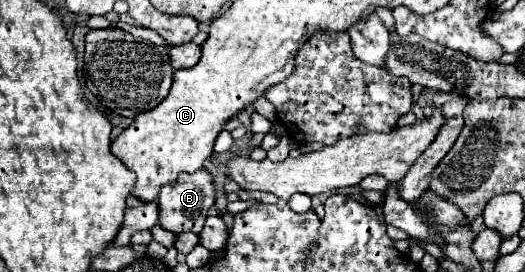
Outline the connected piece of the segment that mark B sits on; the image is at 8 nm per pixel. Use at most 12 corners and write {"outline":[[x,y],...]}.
{"outline":[[180,174],[158,196],[160,226],[200,234],[214,200],[212,174]]}

